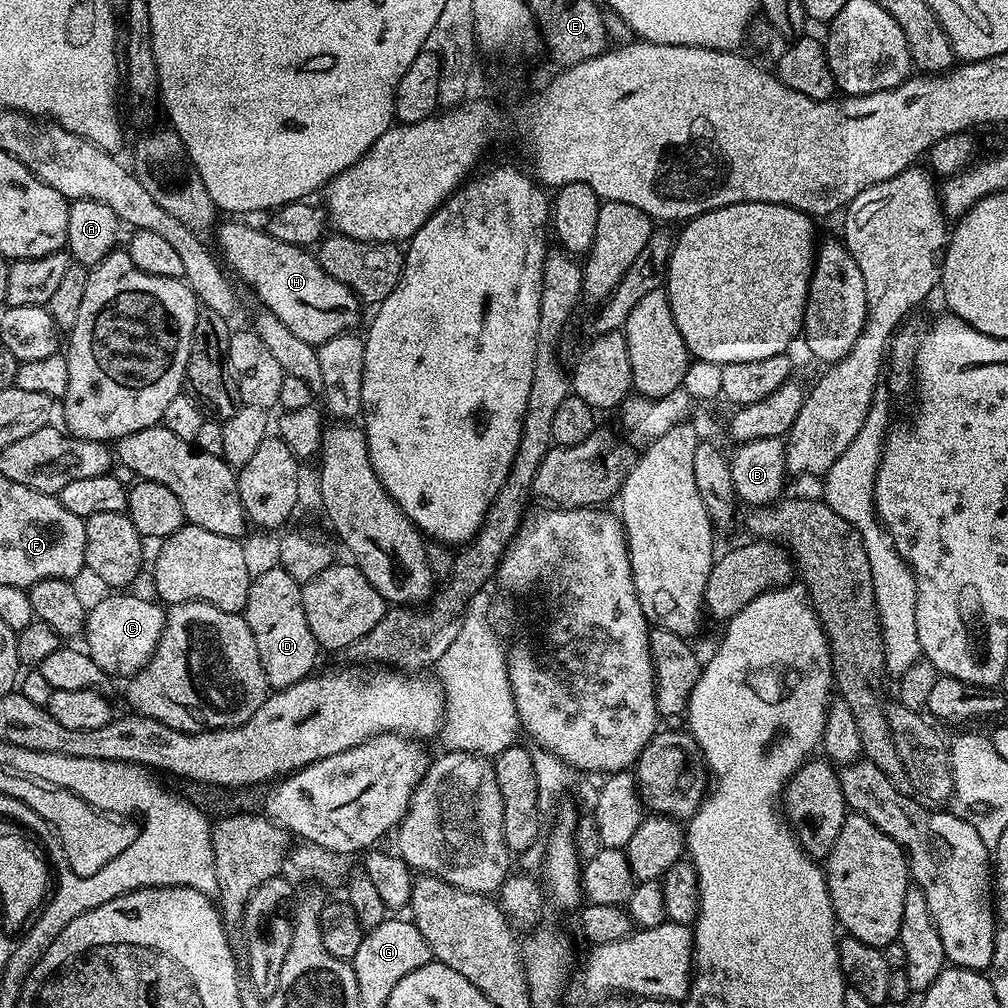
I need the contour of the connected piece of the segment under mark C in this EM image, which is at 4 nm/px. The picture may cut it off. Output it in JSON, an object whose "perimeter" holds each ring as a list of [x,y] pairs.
{"perimeter":[[[109,594],[102,598],[102,602],[87,609],[82,633],[83,647],[88,657],[109,677],[131,678],[148,665],[148,659],[162,638],[166,615],[165,605],[152,600],[143,600],[140,596]]]}

